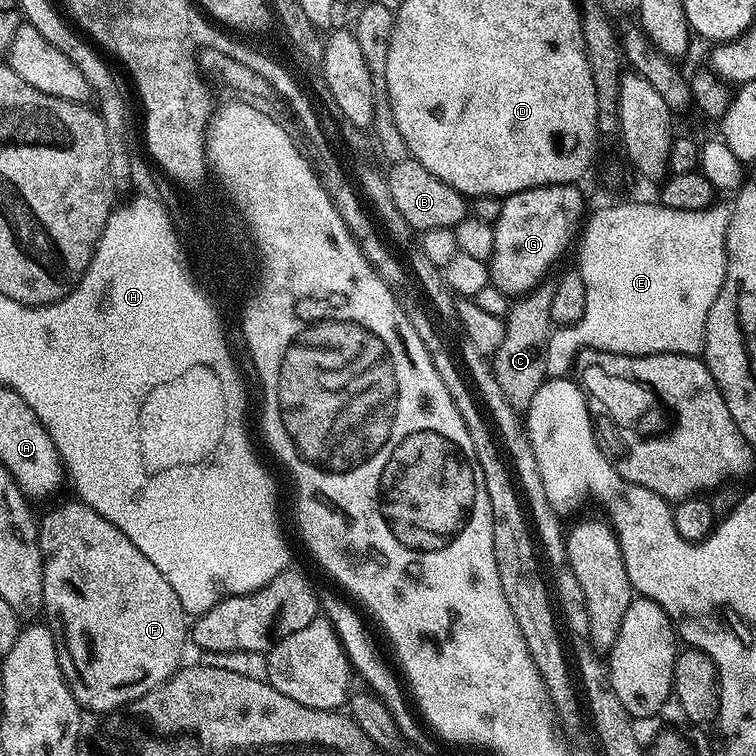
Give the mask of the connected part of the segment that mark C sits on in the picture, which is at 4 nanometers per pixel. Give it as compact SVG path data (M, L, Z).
M548 278L537 284L531 292L526 292L511 301L508 315L504 320L504 340L490 357L493 376L502 388L507 402L515 410L526 410L530 402L534 402L534 394L538 394L538 386L549 379L546 354L548 340L554 331L550 306L555 289L556 280Z

